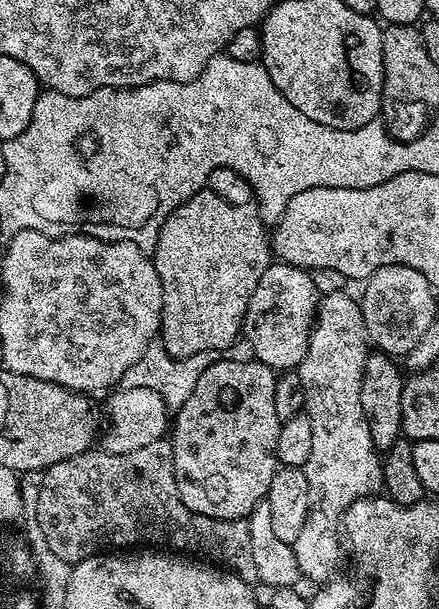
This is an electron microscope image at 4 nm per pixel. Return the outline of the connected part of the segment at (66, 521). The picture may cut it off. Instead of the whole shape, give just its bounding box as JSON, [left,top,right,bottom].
[34,438,259,585]

